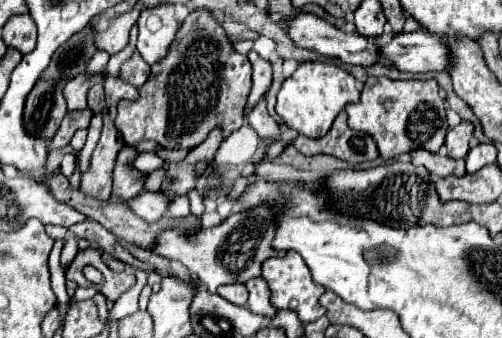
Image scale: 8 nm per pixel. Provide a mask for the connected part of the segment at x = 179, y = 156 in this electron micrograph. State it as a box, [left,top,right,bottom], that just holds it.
[156,148,190,162]

